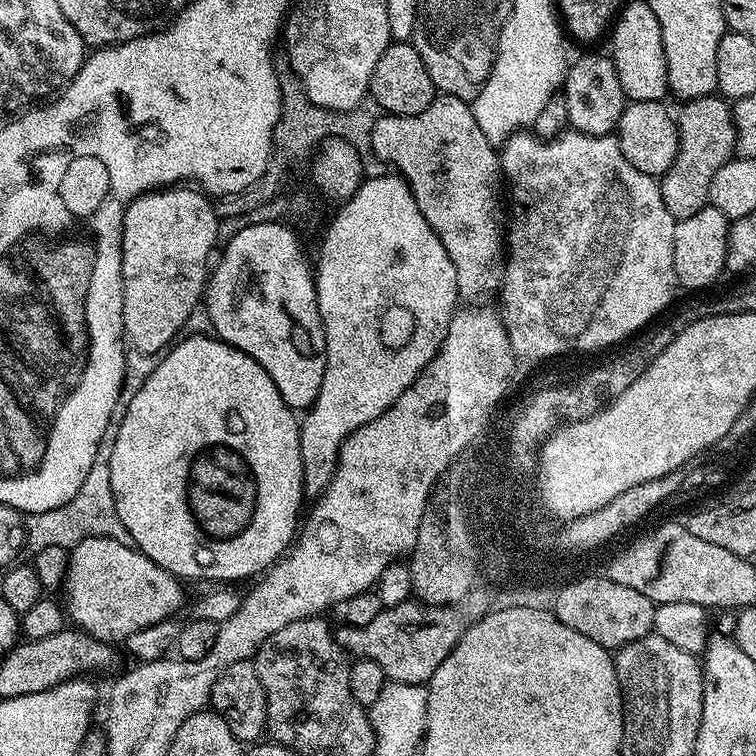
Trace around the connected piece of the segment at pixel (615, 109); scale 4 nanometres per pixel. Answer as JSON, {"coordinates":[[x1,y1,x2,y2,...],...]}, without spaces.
{"coordinates":[[592,52,589,56,580,56,571,61,568,74,564,78,564,82,562,85,562,99,566,102,566,114,568,115,568,128,574,132,581,132,582,134,590,134,591,136,606,136,612,133,615,133,616,124,622,118,622,114,624,113,624,106,626,103,626,97,624,91,622,90,622,82,618,82,618,74,616,73,616,67,614,66,614,62,612,61,611,55,604,54,604,56,599,56,598,53]]}

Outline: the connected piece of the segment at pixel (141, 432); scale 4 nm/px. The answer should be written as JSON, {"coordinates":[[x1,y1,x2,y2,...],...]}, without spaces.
{"coordinates":[[215,335,208,336,188,336,177,339,159,357,160,365,149,374,144,380,144,385,133,394,128,400,128,409,124,412,124,417,120,420,120,425,115,425,112,440,112,453,106,456,106,461,110,466,110,486,113,487,113,498,116,503,117,516,121,520,123,526,129,532,130,541,135,547,139,548,142,554,146,554,146,558,153,560,158,566,162,566,162,570,166,570,171,576,179,578,181,581,188,580,220,580,216,582,236,582,232,580,244,580,247,576,256,578,265,570,272,567,281,556,289,551,290,545,293,543,294,537,298,532,298,521,300,516,300,503,306,500,304,494,304,475,302,474,302,454,300,453,300,420,297,413,282,398,282,394,278,390,278,386,274,386,274,378,270,378,270,374,266,374,266,370,262,370,262,366,250,354,246,354,242,350,238,350,234,346,230,346,225,340,217,338]]}

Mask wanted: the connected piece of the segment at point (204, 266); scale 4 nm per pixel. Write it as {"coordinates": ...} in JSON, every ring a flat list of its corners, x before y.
{"coordinates":[[173,186,143,192,138,199,128,203,122,222,122,318,124,334,131,347,133,344,140,352,160,354,185,331,184,323,191,318,196,303,199,300,201,303,206,292,210,275,208,255,216,244,216,235,220,232,219,223,221,221,215,203,192,186]]}

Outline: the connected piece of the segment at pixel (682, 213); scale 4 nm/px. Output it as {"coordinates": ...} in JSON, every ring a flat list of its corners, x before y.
{"coordinates":[[713,94,694,98,683,101,679,107,674,112,680,139,678,154,674,166,658,180,662,202,666,202,666,210,670,210,676,221,690,218,690,214,698,214,698,210,709,207,710,182,736,152,736,123,732,120,729,101,723,96]]}

